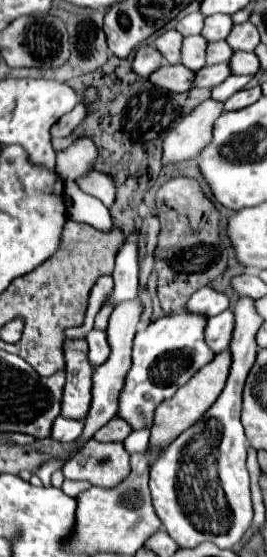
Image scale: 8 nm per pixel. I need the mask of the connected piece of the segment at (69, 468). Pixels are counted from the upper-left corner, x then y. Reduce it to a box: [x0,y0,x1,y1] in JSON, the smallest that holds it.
[62,439,130,489]

